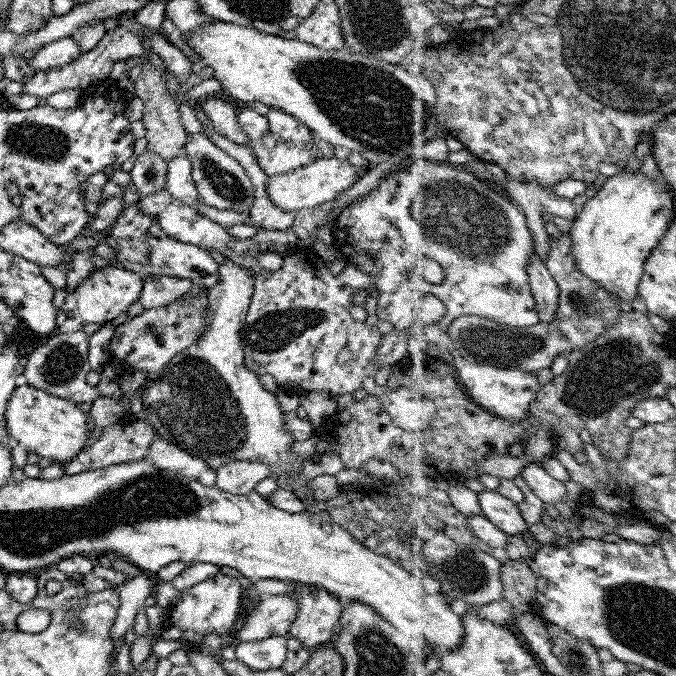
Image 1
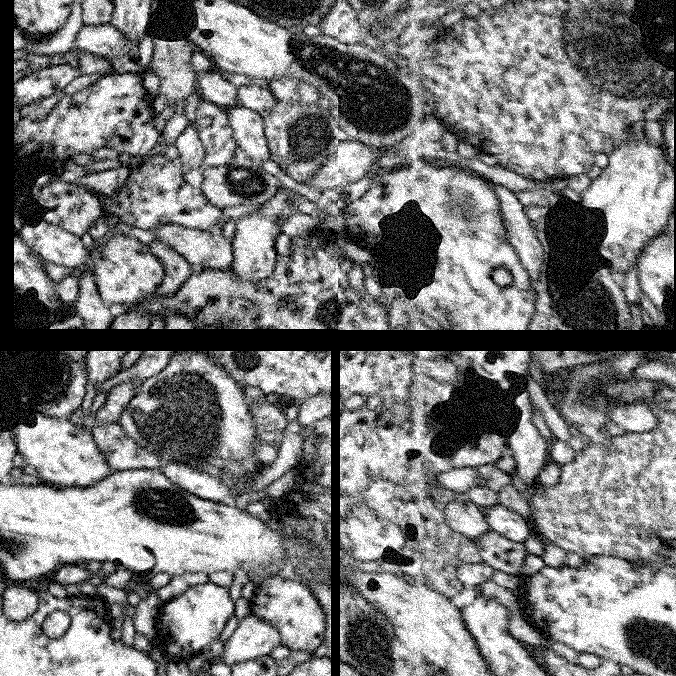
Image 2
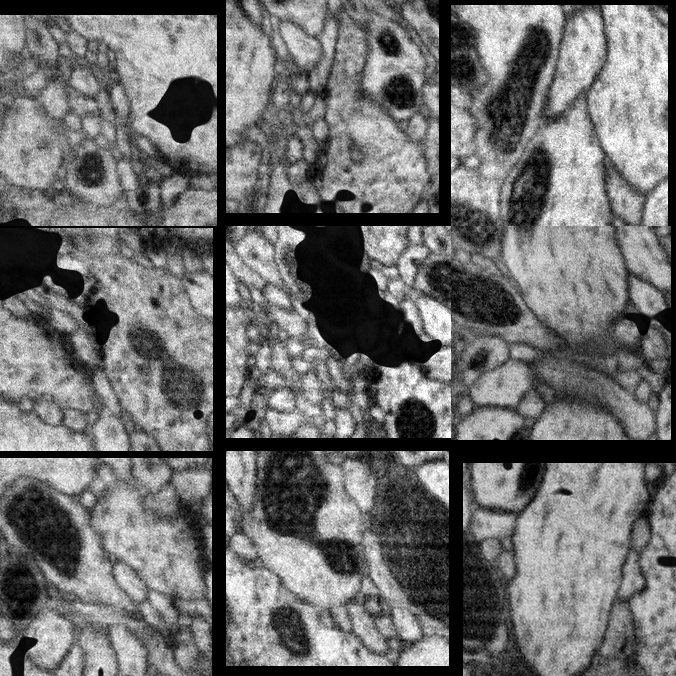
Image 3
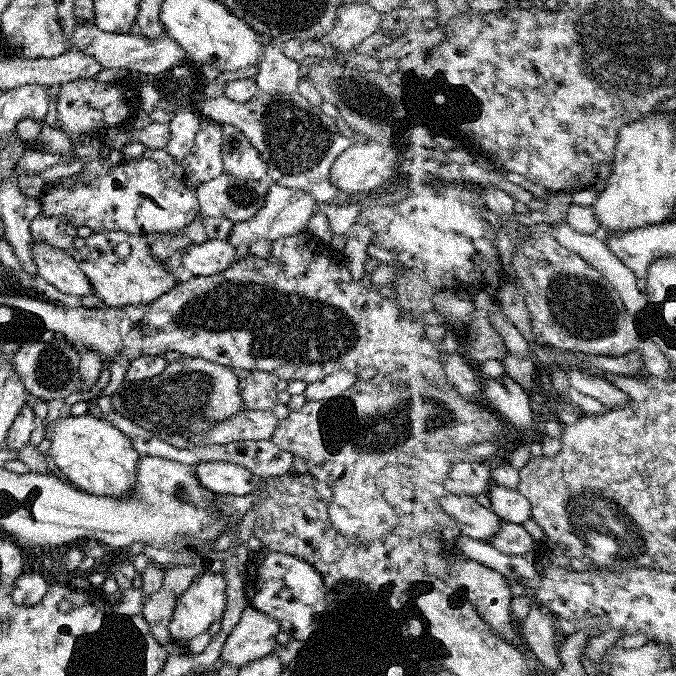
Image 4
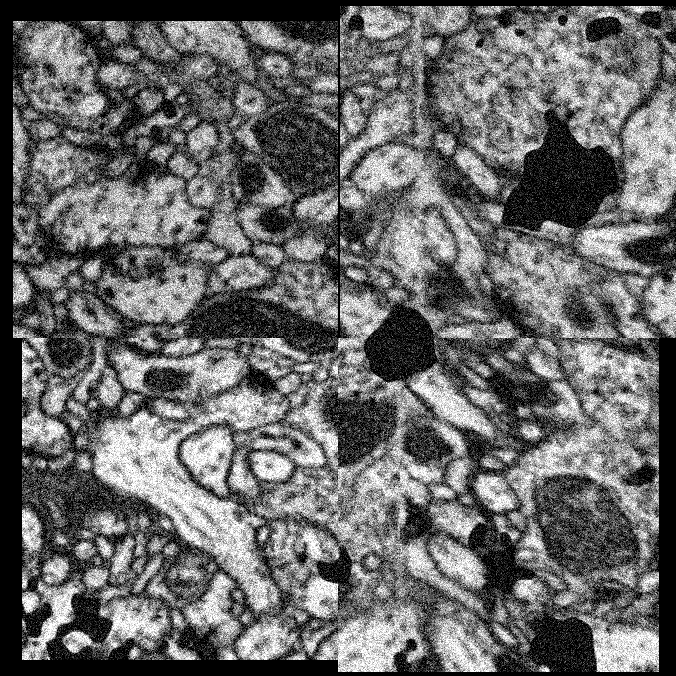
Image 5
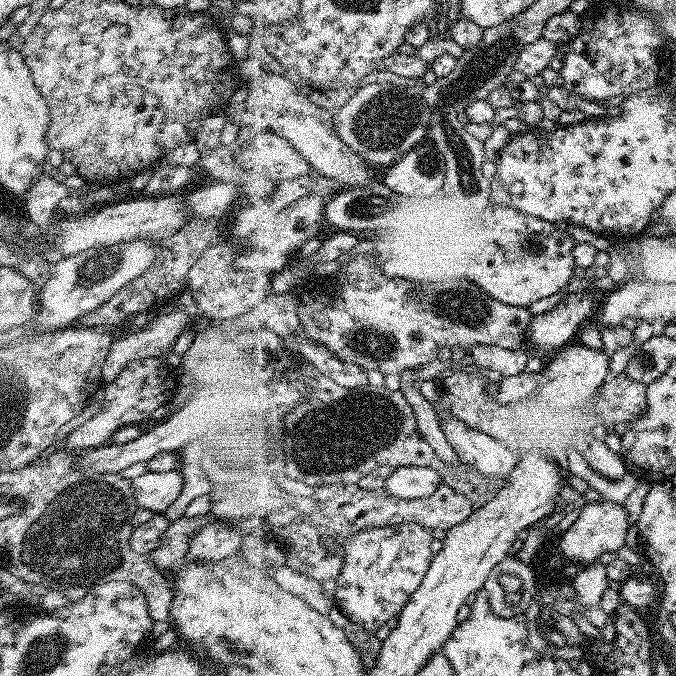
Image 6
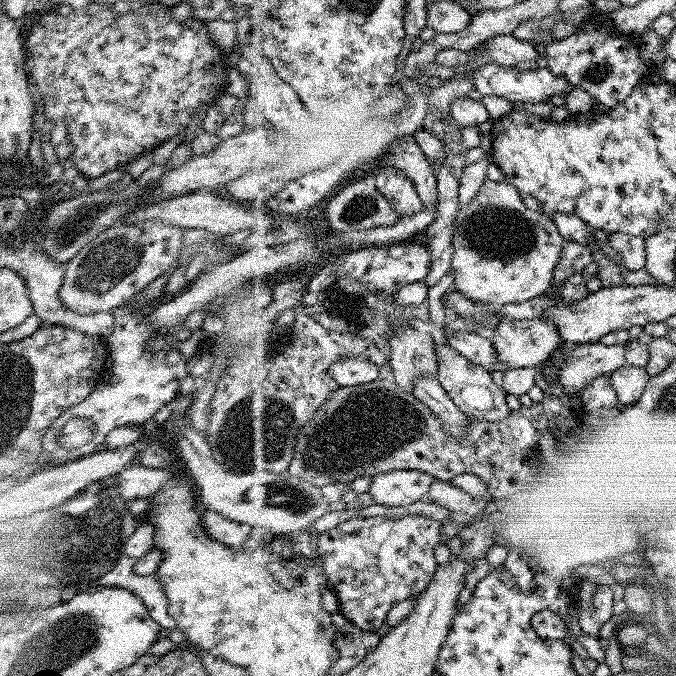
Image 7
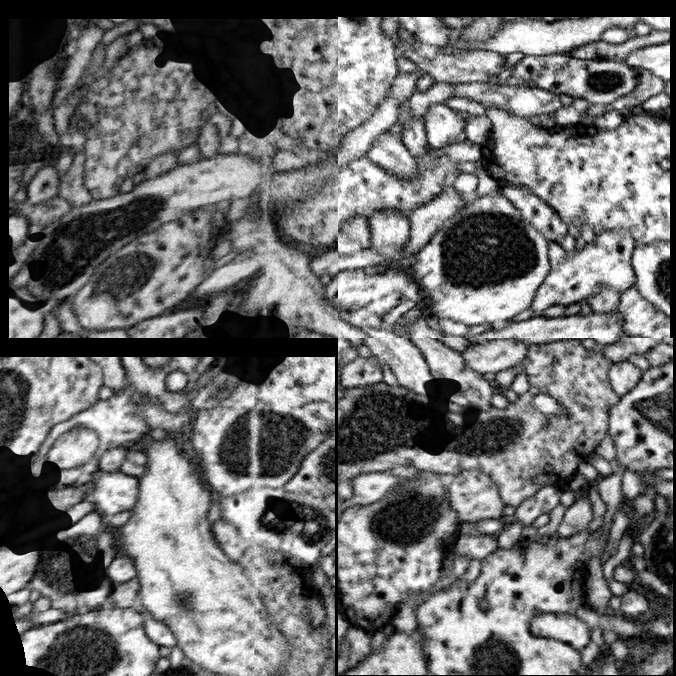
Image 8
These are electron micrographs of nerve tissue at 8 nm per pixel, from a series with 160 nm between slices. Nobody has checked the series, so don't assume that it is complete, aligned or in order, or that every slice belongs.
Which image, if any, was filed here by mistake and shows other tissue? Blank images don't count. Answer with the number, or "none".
3

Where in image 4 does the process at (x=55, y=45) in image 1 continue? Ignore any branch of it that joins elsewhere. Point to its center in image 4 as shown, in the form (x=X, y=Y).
(x=125, y=51)

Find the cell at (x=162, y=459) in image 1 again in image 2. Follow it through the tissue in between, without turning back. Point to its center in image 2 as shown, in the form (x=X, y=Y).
(x=202, y=486)

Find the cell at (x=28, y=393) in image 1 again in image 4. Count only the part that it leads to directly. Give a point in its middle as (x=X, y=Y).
(x=97, y=458)

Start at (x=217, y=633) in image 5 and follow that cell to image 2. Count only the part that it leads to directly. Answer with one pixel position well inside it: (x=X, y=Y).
(x=193, y=621)

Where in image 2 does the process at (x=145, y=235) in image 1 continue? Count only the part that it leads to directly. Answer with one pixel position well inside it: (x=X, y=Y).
(x=211, y=251)

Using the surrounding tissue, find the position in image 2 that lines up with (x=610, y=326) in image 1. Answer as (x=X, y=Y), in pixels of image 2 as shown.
(x=608, y=318)

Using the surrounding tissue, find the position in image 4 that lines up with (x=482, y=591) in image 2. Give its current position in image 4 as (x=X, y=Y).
(x=480, y=578)

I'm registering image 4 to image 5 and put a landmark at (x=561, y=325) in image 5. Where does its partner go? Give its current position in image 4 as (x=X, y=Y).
(x=559, y=319)

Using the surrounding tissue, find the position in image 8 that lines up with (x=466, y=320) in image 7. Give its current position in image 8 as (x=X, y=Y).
(x=460, y=337)

